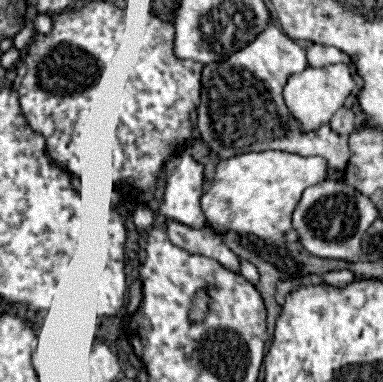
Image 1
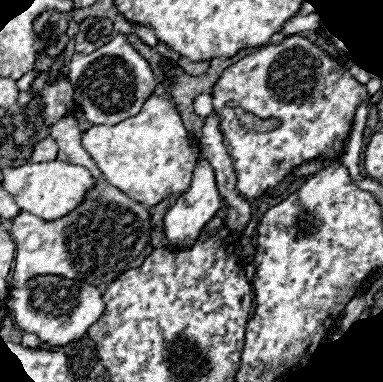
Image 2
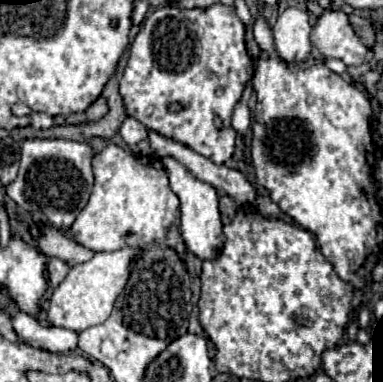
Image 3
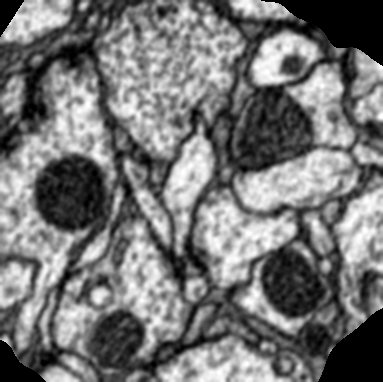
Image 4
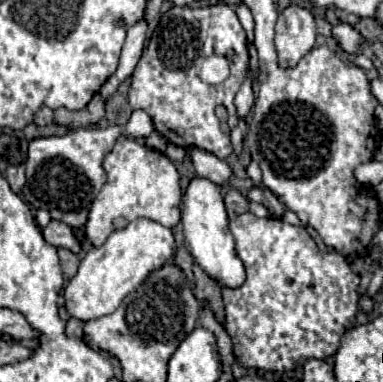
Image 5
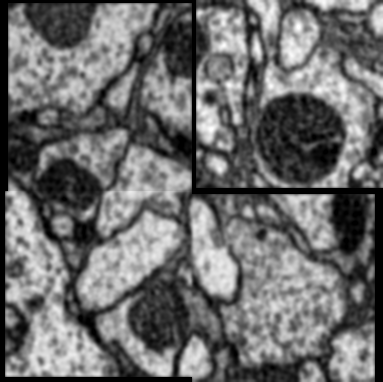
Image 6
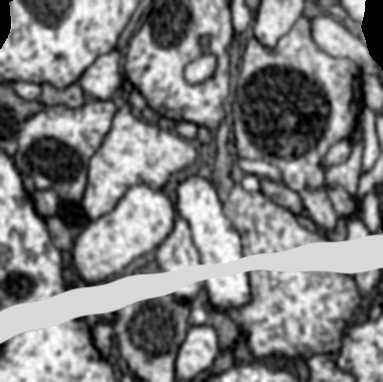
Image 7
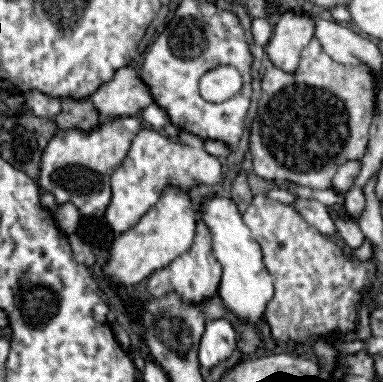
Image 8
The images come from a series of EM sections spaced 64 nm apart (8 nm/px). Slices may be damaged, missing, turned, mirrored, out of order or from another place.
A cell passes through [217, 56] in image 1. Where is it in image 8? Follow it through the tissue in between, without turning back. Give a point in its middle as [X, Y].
[218, 344]

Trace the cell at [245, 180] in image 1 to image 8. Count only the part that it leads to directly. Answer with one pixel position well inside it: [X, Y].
[155, 162]

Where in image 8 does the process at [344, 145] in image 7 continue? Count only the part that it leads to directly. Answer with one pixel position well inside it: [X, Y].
[348, 173]

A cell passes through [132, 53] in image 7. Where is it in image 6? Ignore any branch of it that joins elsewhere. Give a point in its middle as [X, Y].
[177, 89]

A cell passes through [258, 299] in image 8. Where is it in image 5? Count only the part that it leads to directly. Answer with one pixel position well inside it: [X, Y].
[205, 219]

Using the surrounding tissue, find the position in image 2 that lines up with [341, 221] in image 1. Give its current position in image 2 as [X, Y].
[105, 73]

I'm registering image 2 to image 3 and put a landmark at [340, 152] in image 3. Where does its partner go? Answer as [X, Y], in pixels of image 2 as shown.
[332, 271]

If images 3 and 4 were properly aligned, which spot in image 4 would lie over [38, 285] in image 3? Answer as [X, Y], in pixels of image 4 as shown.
[358, 209]

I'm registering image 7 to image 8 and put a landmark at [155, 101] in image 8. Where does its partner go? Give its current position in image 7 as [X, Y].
[137, 88]

